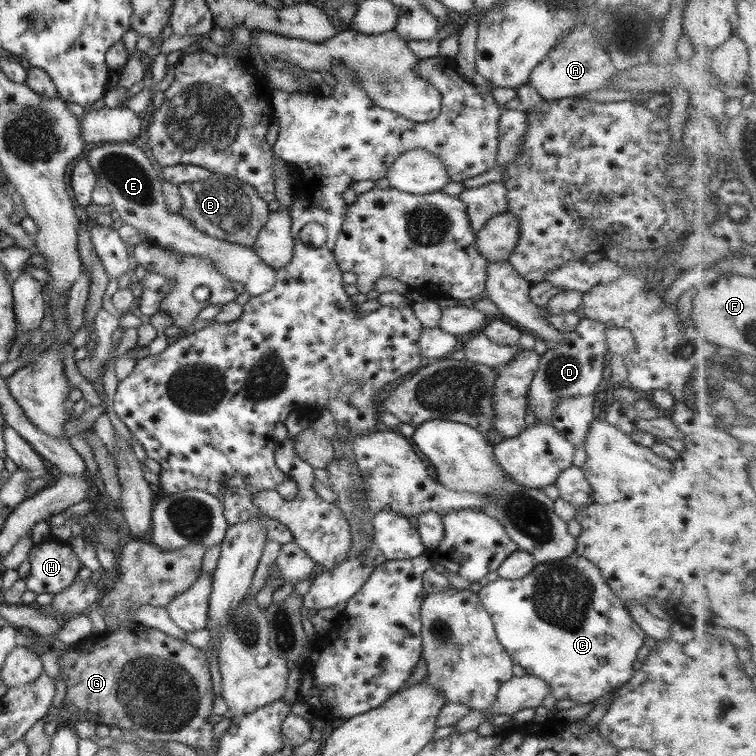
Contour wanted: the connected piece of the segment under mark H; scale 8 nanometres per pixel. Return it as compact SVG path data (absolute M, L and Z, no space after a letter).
M54 537L32 545L25 560L30 566L25 588L35 594L61 592L77 580L76 573L81 568L71 548Z

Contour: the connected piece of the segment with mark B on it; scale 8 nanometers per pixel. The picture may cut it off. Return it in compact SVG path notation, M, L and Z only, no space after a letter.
M211 173L209 178L181 183L177 188L182 200L179 214L192 222L198 231L212 239L251 247L270 215L268 203L260 198L253 187L235 176Z

